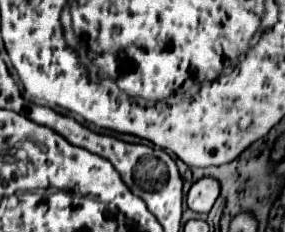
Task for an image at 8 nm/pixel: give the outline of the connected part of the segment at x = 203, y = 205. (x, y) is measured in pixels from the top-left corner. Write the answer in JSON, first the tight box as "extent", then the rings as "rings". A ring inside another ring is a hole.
{"extent":[187,177,221,213],"rings":[[[201,177],[189,189],[187,205],[189,205],[189,209],[193,209],[197,213],[209,213],[213,203],[217,201],[219,193],[221,193],[221,185],[215,177]]]}

